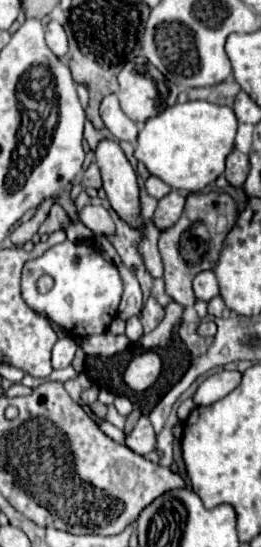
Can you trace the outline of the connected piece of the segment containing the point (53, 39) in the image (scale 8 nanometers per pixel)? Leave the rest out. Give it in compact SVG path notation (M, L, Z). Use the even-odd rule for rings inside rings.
M51 20L47 24L47 46L51 48L51 52L59 58L63 58L67 54L67 36L65 36L65 30L59 22Z

